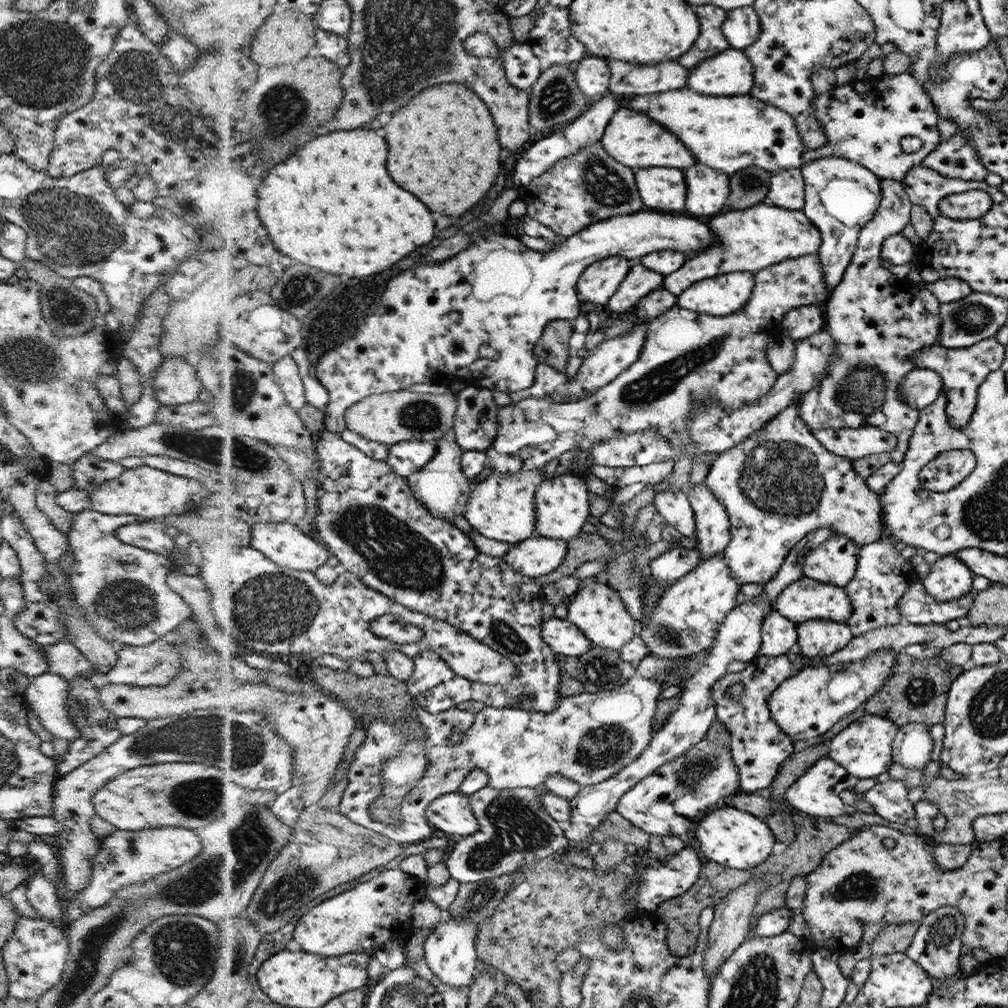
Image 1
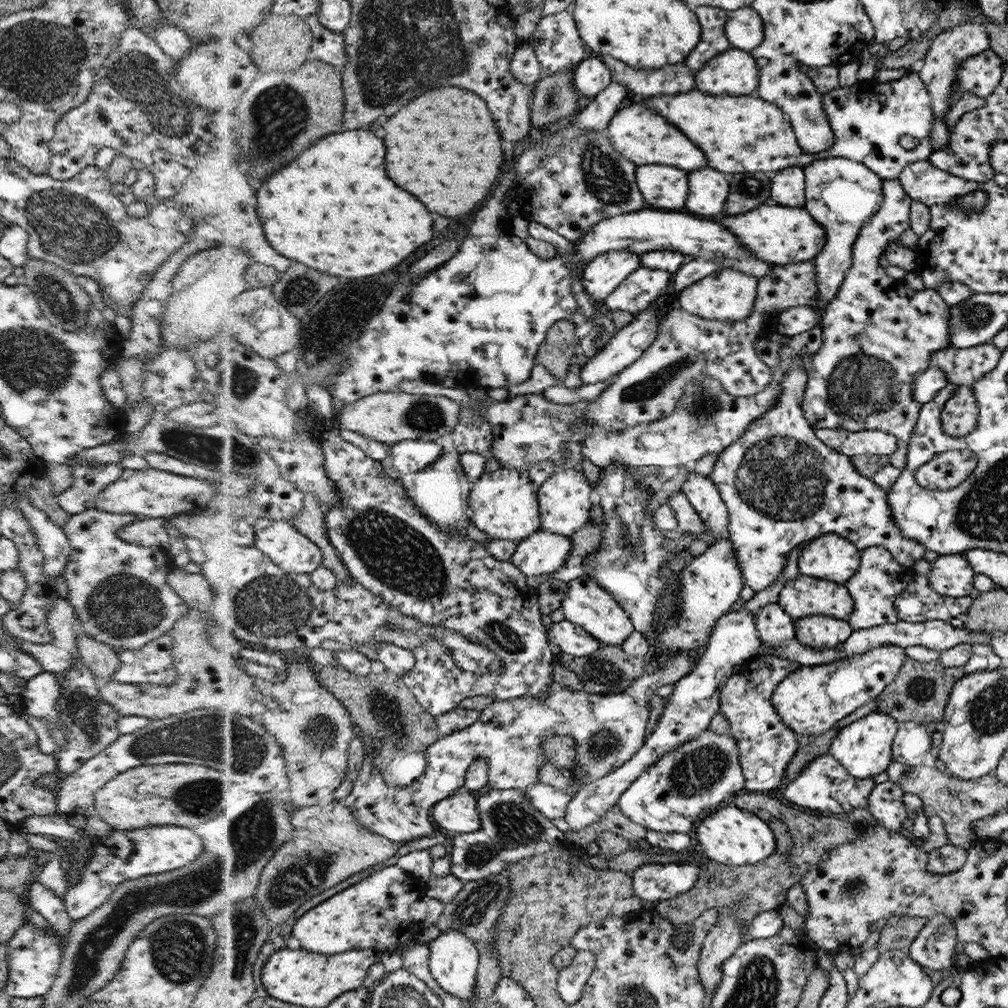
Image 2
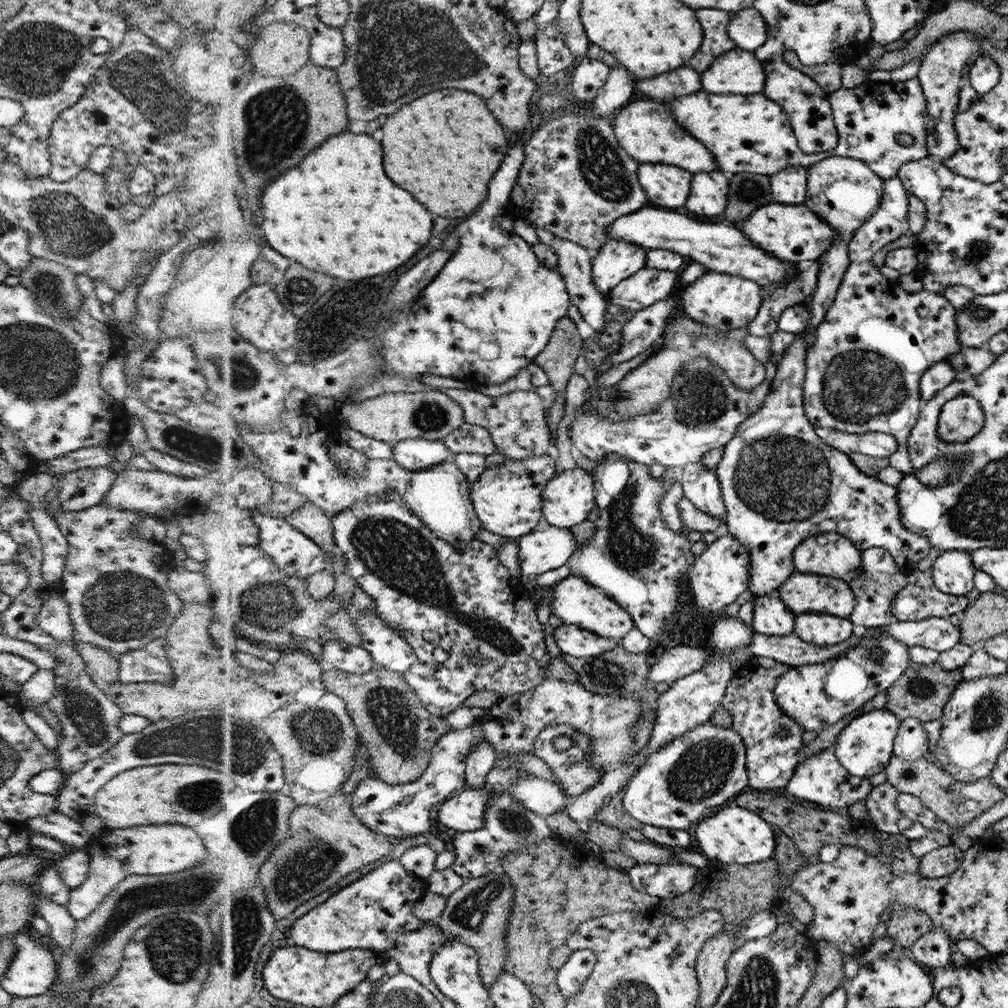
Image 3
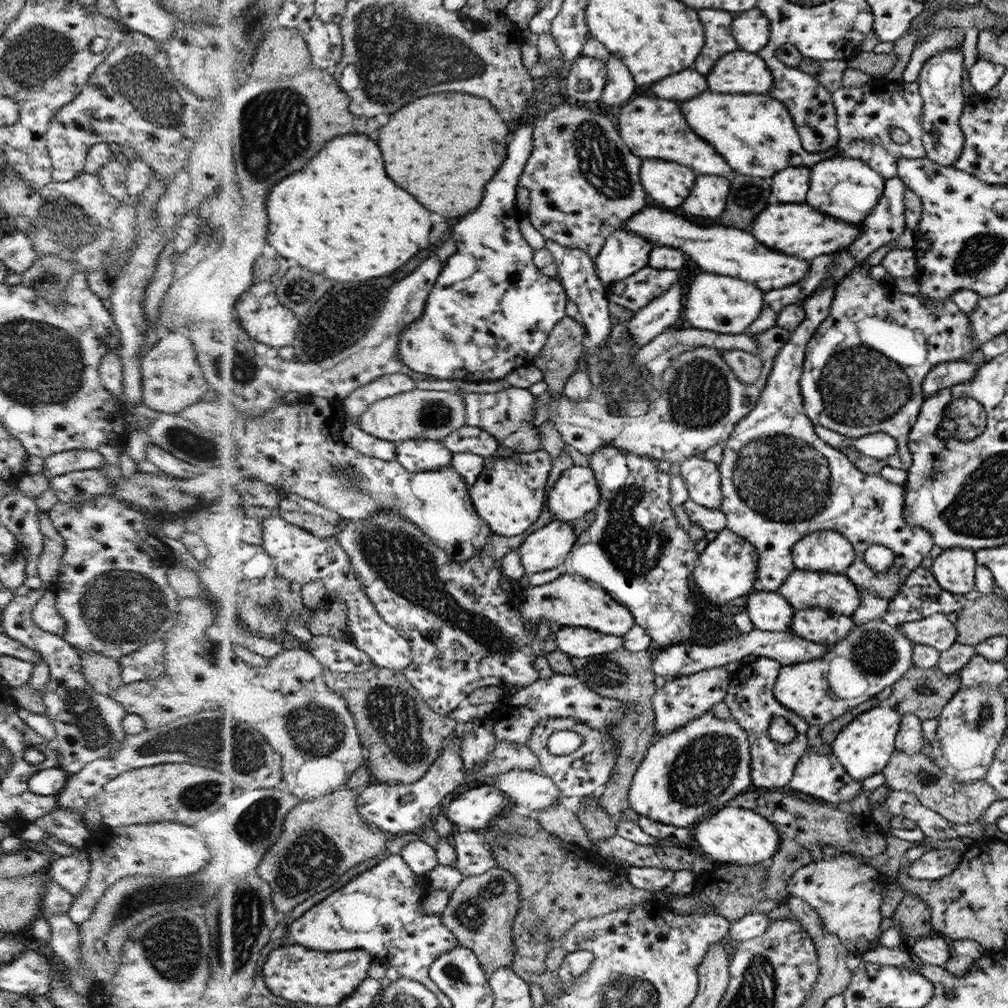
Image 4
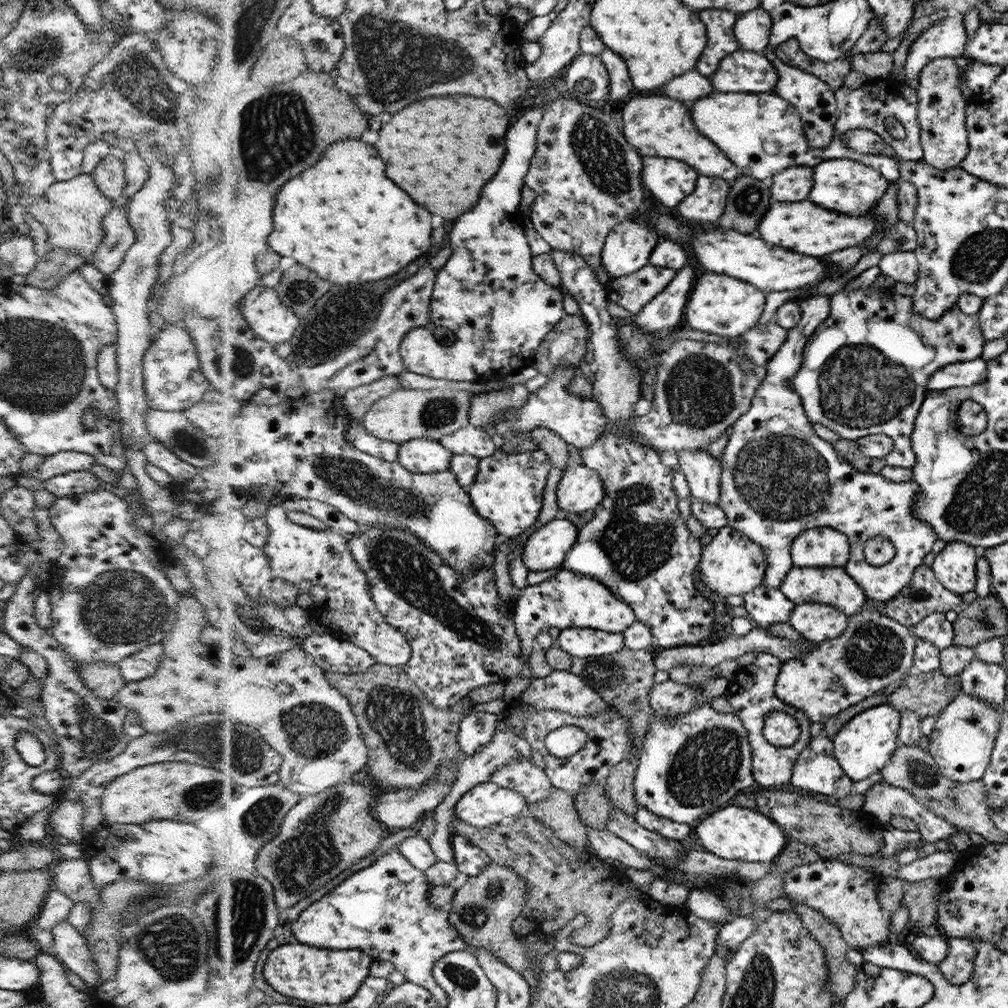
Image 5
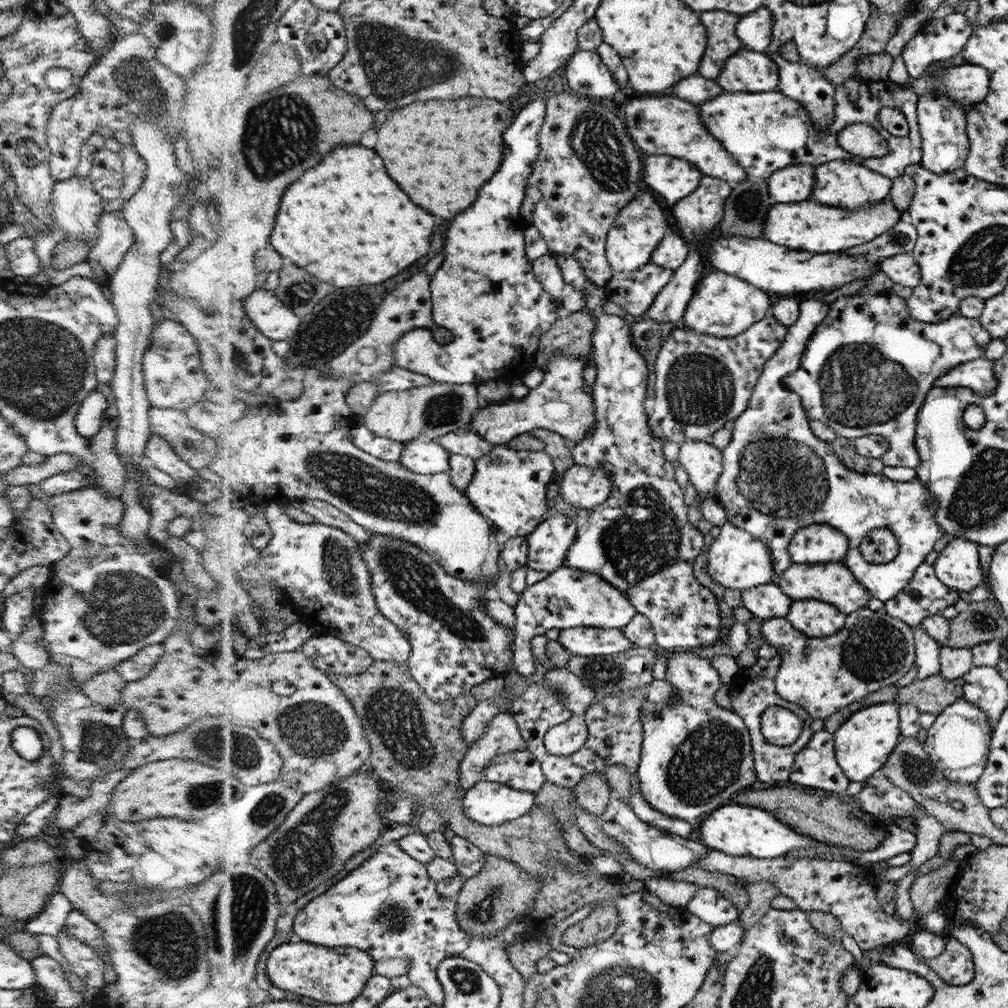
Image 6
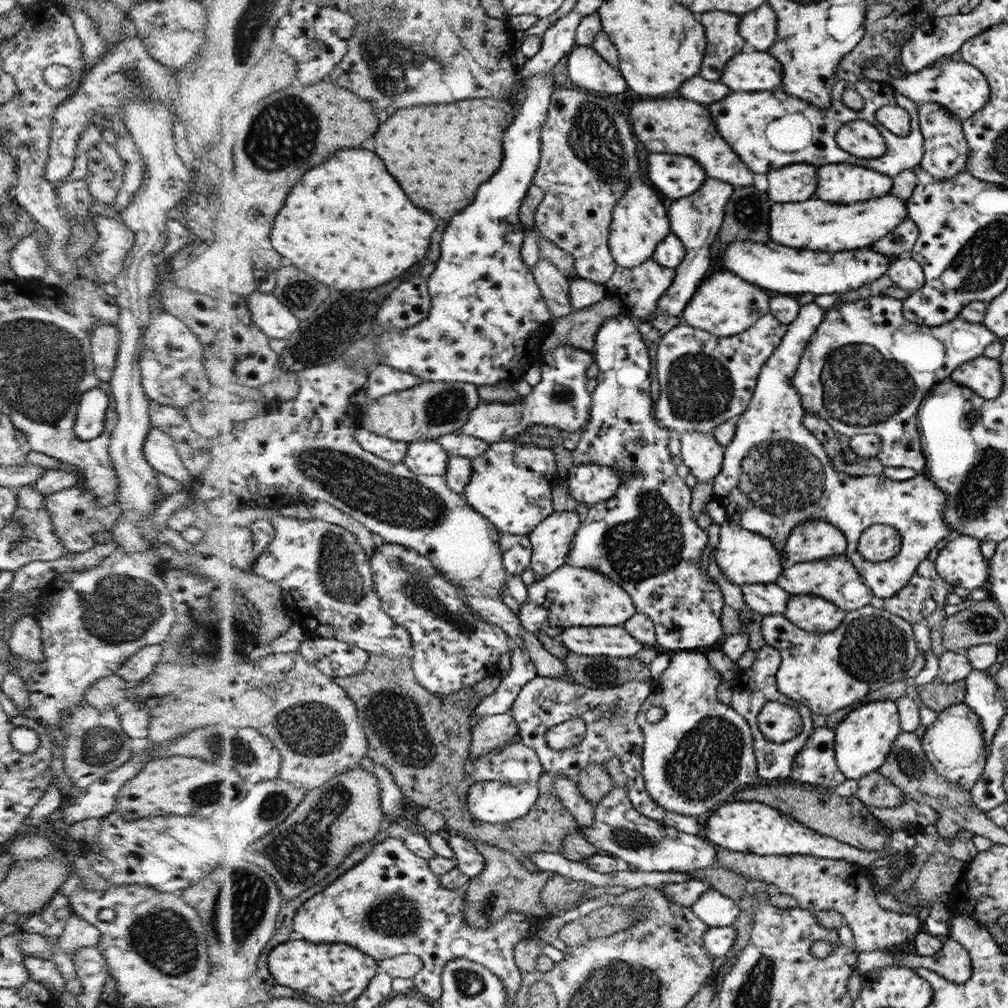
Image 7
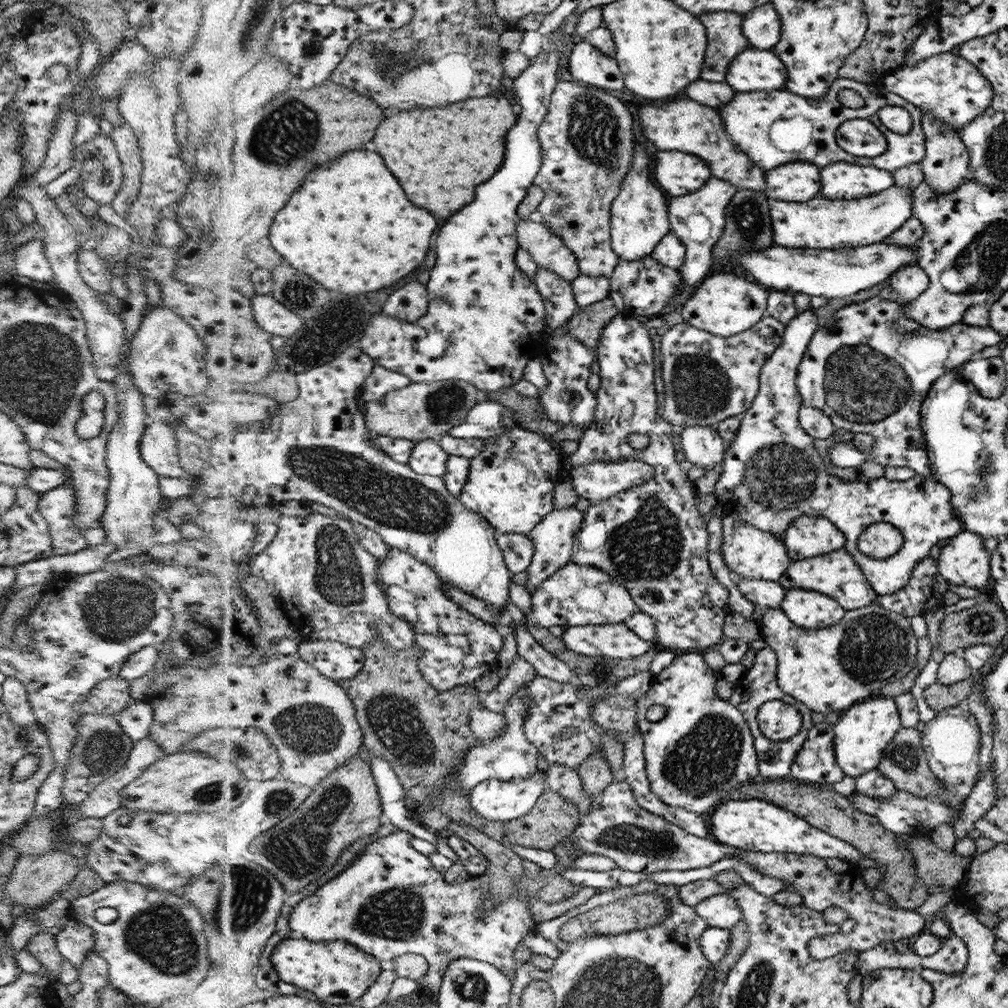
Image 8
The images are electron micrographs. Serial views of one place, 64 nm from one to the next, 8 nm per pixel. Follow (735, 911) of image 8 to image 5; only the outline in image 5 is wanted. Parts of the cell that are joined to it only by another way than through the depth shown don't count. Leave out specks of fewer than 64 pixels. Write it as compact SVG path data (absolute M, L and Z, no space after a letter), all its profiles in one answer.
M704 886L692 889L686 903L687 910L697 916L712 922L726 924L732 910L724 906L723 900L714 894L712 890Z

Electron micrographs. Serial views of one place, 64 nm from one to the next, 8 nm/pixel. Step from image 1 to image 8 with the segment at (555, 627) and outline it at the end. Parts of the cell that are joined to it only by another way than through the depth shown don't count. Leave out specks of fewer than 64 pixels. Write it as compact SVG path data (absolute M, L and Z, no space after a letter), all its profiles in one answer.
M624 623L567 627L561 639L565 648L589 657L628 659L641 657L652 648Z

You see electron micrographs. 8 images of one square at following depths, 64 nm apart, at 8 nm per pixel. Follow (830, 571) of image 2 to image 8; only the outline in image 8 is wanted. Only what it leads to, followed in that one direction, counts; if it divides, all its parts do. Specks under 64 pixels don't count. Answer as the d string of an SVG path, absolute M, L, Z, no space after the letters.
M802 515L794 520L783 541L794 561L834 552L845 548L848 542L845 533L830 519L812 515Z

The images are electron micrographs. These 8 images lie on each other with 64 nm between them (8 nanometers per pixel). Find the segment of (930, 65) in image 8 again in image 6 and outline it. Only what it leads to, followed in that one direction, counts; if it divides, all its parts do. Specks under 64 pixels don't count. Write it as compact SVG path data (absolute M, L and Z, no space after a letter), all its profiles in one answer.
M963 63L954 67L948 67L944 75L940 75L934 80L932 73L924 73L918 78L910 77L903 88L912 91L918 96L918 101L925 93L930 93L931 89L942 92L954 102L958 102L964 111L970 110L972 106L983 102L990 91L990 72L982 66Z

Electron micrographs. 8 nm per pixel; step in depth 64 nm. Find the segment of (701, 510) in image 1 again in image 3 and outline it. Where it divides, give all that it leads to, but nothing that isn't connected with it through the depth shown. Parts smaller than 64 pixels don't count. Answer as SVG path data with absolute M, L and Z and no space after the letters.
M701 460L689 462L678 470L677 479L682 483L686 499L725 522L726 508L715 469L708 469Z

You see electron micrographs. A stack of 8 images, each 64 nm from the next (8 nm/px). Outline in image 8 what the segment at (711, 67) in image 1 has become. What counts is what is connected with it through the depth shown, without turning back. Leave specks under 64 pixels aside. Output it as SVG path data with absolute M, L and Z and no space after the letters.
M744 50L738 54L738 62L730 66L730 86L738 92L779 91L783 90L789 70L772 50Z

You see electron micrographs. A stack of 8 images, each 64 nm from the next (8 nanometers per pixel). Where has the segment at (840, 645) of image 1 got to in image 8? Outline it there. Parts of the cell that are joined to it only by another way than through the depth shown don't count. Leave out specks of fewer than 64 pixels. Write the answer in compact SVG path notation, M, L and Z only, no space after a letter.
M798 588L786 589L782 608L794 623L807 629L837 625L848 612L837 599L830 598L830 595Z

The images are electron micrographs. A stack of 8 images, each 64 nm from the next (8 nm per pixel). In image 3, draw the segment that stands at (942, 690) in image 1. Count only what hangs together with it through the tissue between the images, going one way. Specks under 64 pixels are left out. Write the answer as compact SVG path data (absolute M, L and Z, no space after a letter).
M939 661L930 664L930 666L911 662L900 680L886 690L887 702L884 708L893 711L900 720L914 717L925 723L940 719L944 716L945 706L953 696L954 690L963 682L963 677L961 669L946 670Z

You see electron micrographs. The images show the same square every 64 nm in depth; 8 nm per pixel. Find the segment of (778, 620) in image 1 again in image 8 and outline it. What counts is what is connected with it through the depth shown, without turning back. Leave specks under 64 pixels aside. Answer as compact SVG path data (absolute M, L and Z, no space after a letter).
M731 572L732 581L736 582L742 596L752 604L770 609L782 607L785 602L786 589L778 581L753 580L749 581L738 577Z

